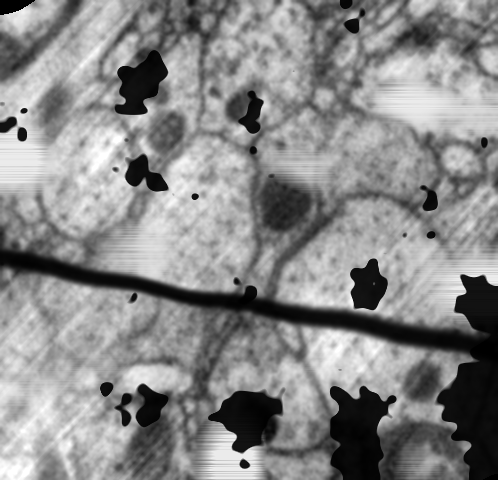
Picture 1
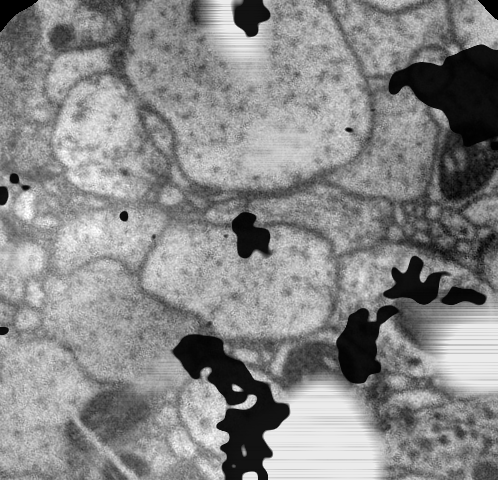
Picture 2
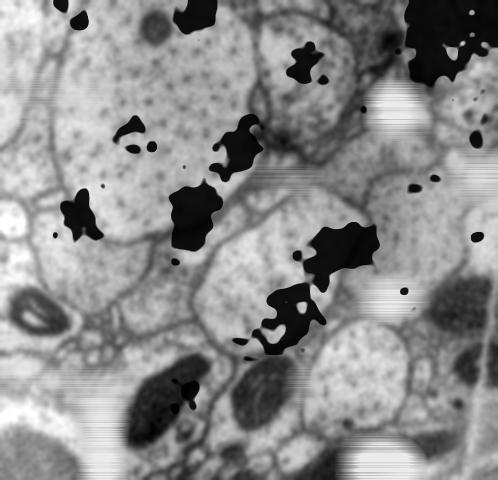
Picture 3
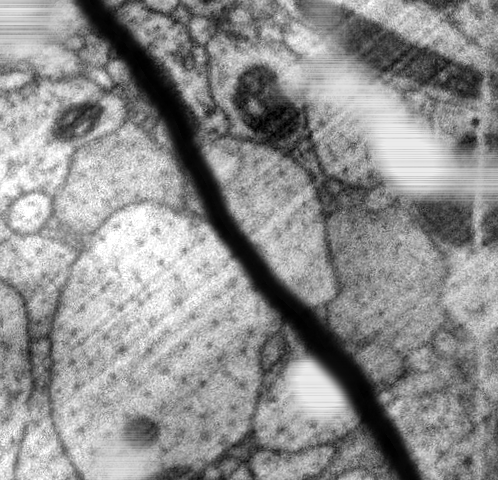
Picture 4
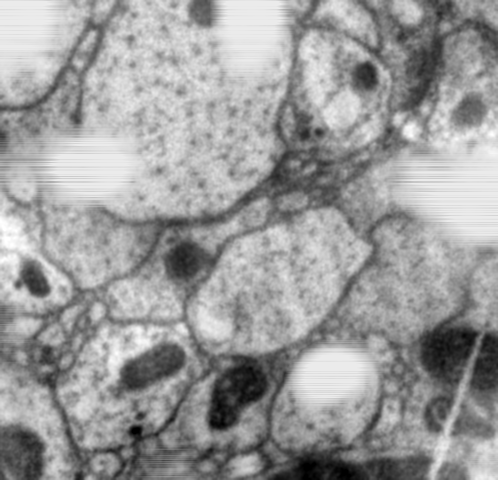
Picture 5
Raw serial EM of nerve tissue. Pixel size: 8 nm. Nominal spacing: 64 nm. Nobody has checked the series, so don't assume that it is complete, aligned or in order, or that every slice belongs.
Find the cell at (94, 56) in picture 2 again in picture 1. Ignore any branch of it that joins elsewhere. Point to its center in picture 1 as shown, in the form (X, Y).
(295, 473)

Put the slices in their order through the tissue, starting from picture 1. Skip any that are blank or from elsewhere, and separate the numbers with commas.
1, 5, 4, 3, 2

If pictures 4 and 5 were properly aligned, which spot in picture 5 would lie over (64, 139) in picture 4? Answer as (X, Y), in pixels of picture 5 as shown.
(26, 255)

